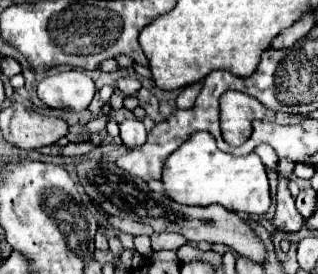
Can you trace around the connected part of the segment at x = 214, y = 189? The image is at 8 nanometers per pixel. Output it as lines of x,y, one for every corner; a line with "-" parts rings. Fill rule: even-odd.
206,131
194,133
190,141
186,141
166,159
160,181
164,185
166,195
172,201
184,205
208,207
218,203
224,205
224,209
248,215
262,215
270,207
268,177
260,157
256,153
250,153
246,157
228,155
216,147
214,137

